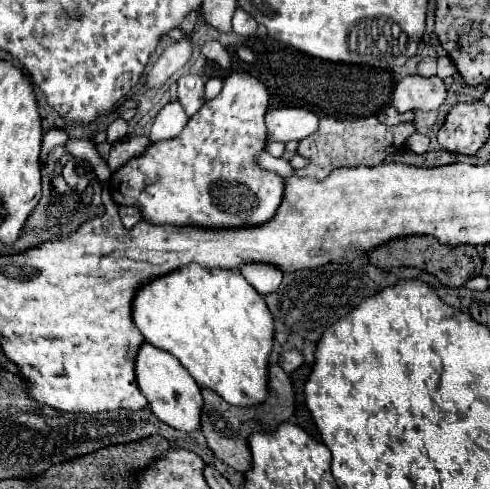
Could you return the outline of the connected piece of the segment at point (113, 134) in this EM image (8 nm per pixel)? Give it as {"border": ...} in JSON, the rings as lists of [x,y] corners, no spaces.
{"border":[[[116,118],[112,124],[110,124],[110,128],[108,128],[108,142],[116,142],[116,140],[120,140],[124,134],[126,134],[126,120],[122,120],[122,118]]]}

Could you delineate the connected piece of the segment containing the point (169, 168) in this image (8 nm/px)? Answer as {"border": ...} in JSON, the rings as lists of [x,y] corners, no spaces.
{"border":[[[230,74],[222,92],[188,120],[184,130],[168,140],[152,142],[142,154],[130,158],[110,176],[110,194],[116,204],[138,206],[144,220],[152,224],[198,226],[198,228],[244,228],[270,222],[284,198],[284,178],[276,172],[262,170],[256,164],[258,154],[266,148],[264,114],[268,110],[268,90],[250,74]]]}

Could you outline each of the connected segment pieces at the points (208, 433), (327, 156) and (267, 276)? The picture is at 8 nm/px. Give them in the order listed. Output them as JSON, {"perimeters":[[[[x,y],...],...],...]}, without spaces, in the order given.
{"perimeters":[[[[270,364],[268,368],[268,398],[262,404],[240,408],[240,406],[230,406],[210,388],[202,388],[200,392],[204,398],[204,404],[200,410],[200,428],[208,442],[208,448],[214,452],[216,458],[220,458],[224,464],[232,466],[238,472],[246,472],[250,468],[250,450],[248,450],[246,438],[254,430],[274,430],[280,422],[286,422],[294,414],[292,382],[288,374],[276,364]]],[[[374,116],[370,118],[356,118],[356,120],[336,120],[336,118],[320,118],[320,128],[310,134],[308,138],[300,140],[298,146],[298,154],[308,156],[312,162],[302,168],[296,170],[298,176],[310,176],[310,178],[326,178],[332,170],[342,168],[342,166],[376,166],[380,164],[388,154],[394,154],[398,150],[402,150],[404,140],[414,134],[414,126],[412,124],[396,124],[396,126],[386,126],[380,124]]],[[[246,262],[236,272],[240,272],[260,294],[270,294],[282,282],[282,270],[266,262]]]]}

